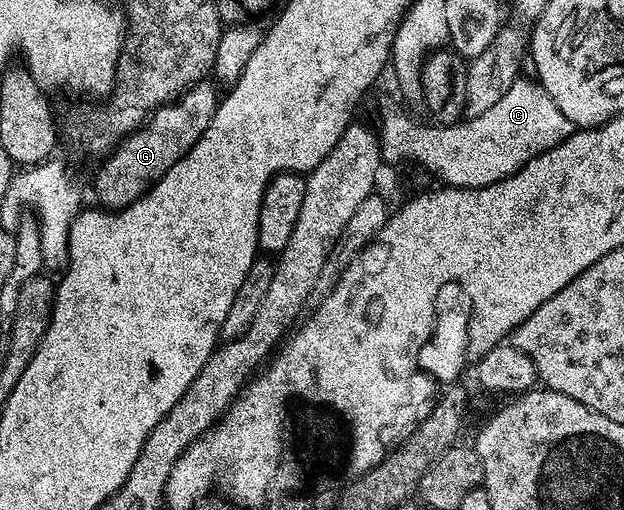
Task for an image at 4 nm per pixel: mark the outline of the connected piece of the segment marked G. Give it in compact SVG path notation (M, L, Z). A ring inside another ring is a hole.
M209 81L196 83L171 103L164 103L159 110L153 112L136 131L126 135L112 151L105 163L97 171L93 179L93 191L102 208L110 212L122 211L136 199L141 199L158 183L184 155L192 149L195 141L203 137L203 129L211 125L211 117L215 117L215 109L219 102L219 94Z

